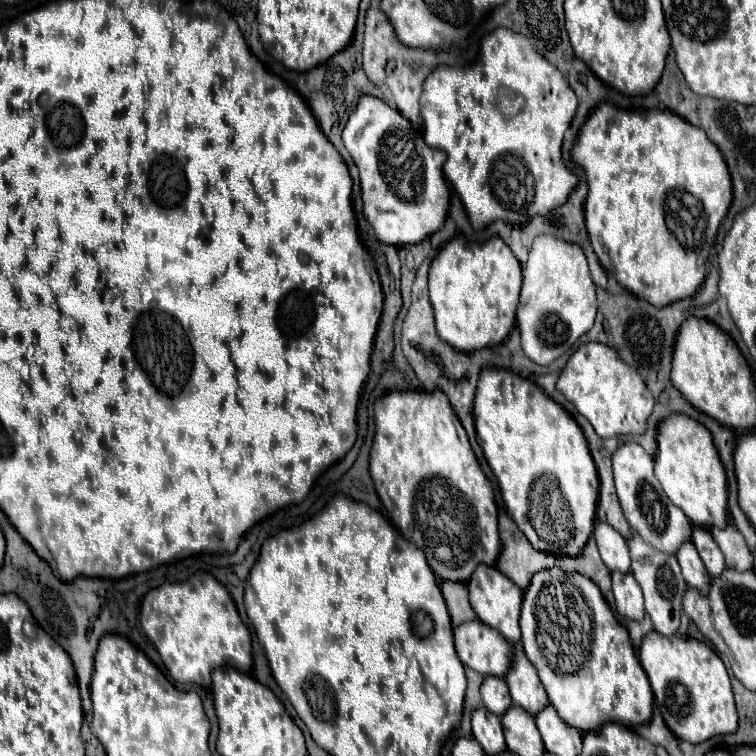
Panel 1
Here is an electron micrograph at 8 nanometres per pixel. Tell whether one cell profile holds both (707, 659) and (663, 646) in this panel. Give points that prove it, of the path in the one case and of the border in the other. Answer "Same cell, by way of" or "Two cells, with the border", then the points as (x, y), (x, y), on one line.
Same cell, by way of (695, 648), (684, 657)

